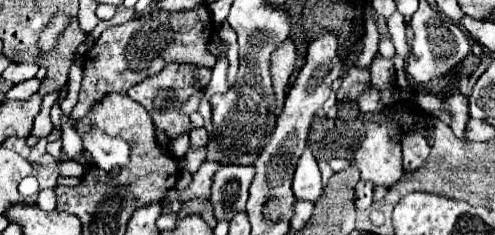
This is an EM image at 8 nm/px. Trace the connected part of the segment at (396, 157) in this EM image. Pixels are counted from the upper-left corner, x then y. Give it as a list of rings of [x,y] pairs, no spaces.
[[[361,115],[361,119],[367,123],[365,139],[357,149],[353,161],[357,161],[363,181],[391,189],[405,175],[401,143],[391,141],[387,129],[379,123],[369,121],[365,115]]]

